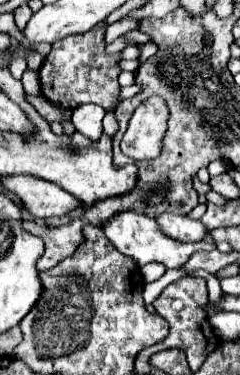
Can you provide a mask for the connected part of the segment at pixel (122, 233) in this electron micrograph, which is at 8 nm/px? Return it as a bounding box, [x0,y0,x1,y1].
[101,211,213,269]

